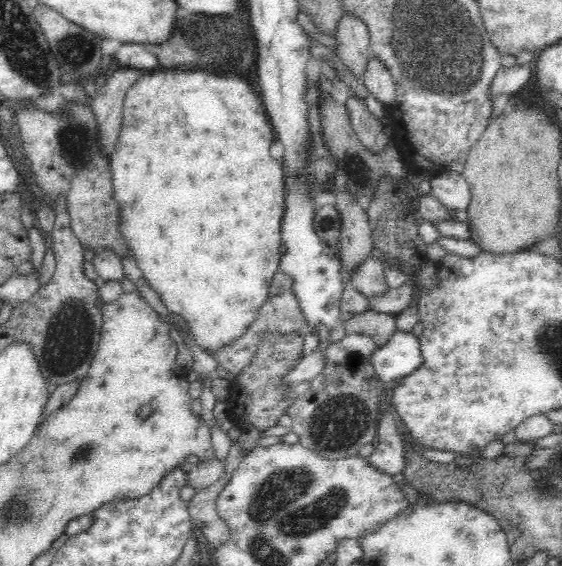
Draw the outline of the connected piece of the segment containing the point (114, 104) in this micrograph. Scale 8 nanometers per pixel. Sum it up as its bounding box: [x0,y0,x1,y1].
[89,67,143,155]

